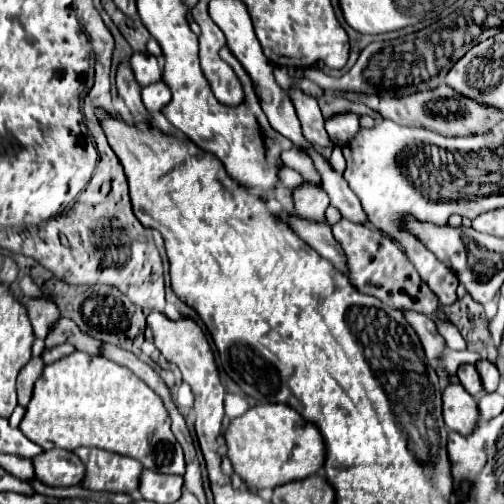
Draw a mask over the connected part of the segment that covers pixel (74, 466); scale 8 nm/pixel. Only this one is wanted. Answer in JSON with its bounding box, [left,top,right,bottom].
[32,447,84,487]

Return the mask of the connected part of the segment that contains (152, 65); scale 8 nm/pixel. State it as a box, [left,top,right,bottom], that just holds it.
[130,53,162,87]

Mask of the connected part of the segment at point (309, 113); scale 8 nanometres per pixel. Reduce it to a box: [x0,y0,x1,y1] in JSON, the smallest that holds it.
[288,88,332,149]

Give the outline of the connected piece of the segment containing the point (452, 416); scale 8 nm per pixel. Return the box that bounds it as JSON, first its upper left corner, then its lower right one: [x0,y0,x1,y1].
[442,383,480,435]

